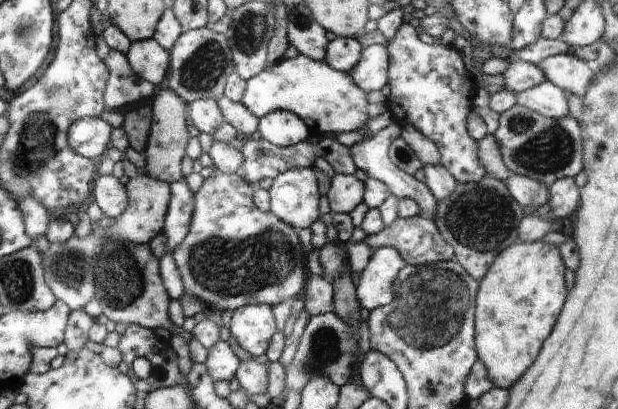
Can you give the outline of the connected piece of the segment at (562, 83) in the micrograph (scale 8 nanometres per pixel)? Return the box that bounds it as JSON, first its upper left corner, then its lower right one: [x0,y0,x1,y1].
[538,54,596,98]

